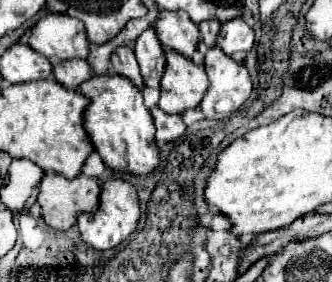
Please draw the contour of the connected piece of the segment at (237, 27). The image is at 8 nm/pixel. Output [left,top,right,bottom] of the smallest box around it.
[218,18,254,54]

